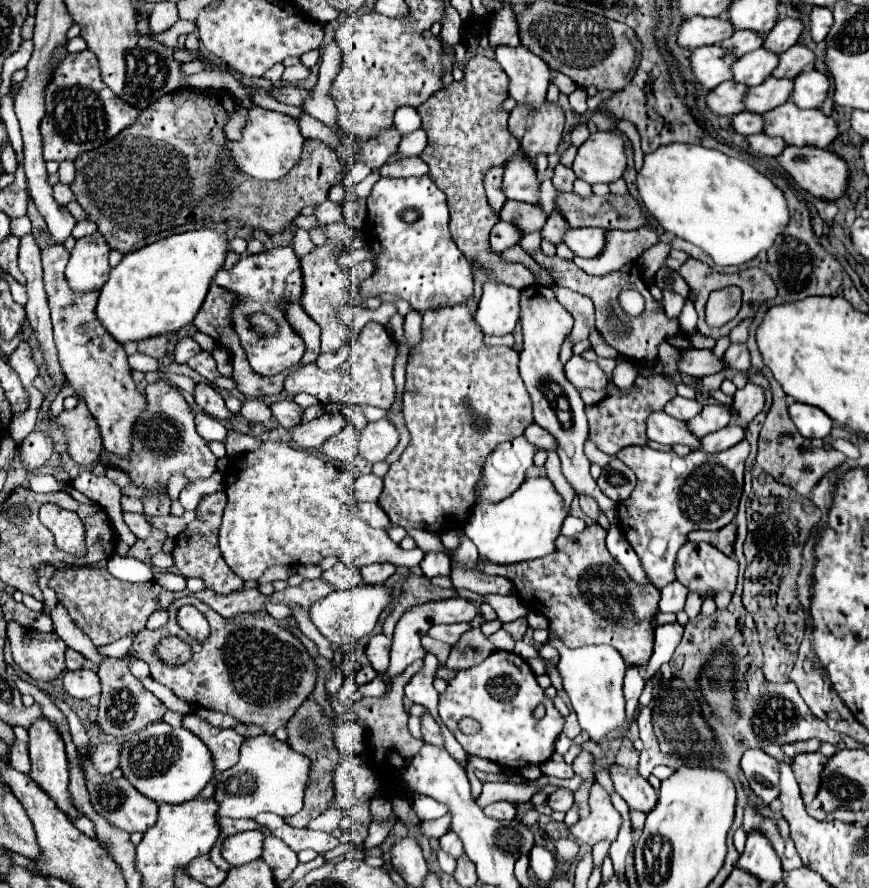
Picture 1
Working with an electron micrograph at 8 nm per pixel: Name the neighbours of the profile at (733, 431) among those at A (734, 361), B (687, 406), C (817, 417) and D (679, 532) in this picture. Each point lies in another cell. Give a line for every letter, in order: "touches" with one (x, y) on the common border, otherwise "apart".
A: apart
B: apart
C: apart
D: touches (722, 450)

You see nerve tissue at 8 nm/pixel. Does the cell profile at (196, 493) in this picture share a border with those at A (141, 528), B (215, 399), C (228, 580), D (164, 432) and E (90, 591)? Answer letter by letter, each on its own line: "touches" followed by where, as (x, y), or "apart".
A: apart
B: apart
C: touches (206, 496)
D: touches (203, 478)
E: apart

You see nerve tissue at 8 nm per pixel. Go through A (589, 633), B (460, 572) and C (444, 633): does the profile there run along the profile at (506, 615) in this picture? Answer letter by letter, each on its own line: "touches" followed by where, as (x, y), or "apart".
A: touches (522, 603)
B: touches (499, 594)
C: apart

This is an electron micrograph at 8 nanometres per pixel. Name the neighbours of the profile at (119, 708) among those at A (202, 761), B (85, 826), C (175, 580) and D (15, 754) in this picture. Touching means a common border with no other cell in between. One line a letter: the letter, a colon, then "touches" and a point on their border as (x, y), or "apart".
A: touches (142, 728)
B: apart
C: apart
D: apart

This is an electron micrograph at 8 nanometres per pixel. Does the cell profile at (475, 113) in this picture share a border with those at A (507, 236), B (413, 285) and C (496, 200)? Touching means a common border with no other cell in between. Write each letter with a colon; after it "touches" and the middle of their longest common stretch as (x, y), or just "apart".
A: touches (490, 241)
B: touches (449, 219)
C: touches (485, 189)

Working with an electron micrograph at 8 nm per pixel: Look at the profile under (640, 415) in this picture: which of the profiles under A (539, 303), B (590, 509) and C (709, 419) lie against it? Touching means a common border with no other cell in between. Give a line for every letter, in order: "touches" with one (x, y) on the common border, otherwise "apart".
A: touches (587, 420)
B: apart
C: apart

